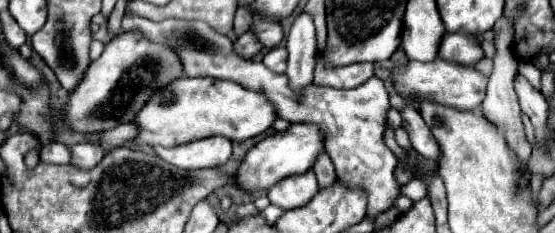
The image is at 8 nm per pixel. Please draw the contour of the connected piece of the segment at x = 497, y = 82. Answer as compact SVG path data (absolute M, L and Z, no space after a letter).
M502 16L496 24L494 24L494 30L496 30L496 58L494 58L494 72L488 80L488 88L486 88L486 98L482 102L482 112L486 118L492 120L494 126L498 126L508 142L508 146L518 154L520 162L522 162L522 172L524 172L524 178L528 180L530 178L530 172L526 168L526 162L528 162L528 156L530 156L530 144L524 136L524 126L522 126L522 120L520 120L520 106L518 106L518 98L516 98L516 92L514 92L514 74L516 74L516 68L518 68L518 60L512 56L512 50L510 50L510 40L512 40L512 24L508 24L508 20Z

